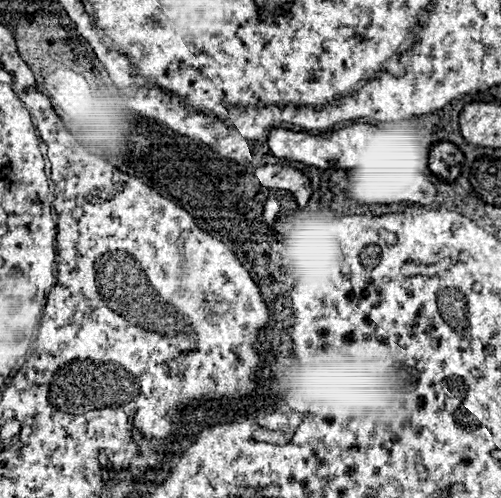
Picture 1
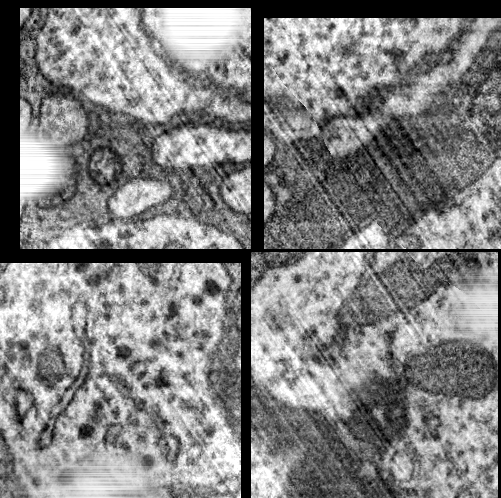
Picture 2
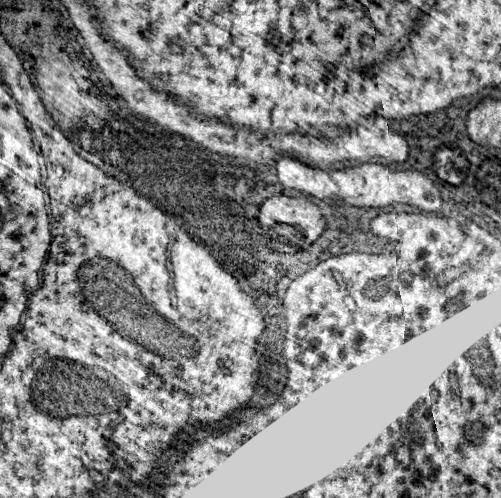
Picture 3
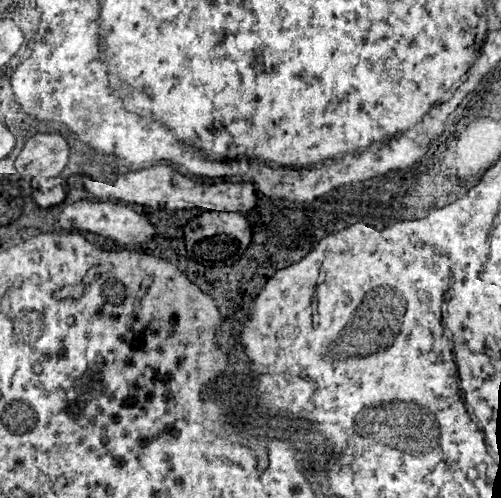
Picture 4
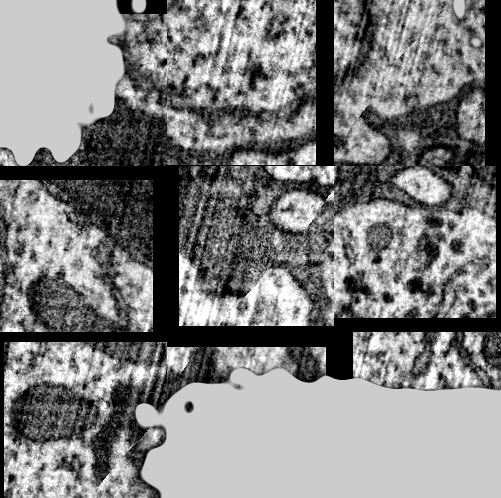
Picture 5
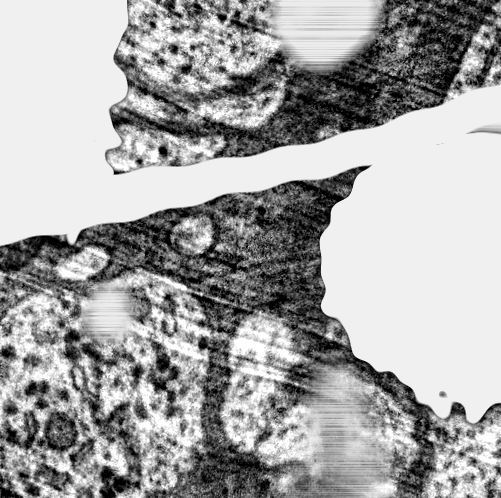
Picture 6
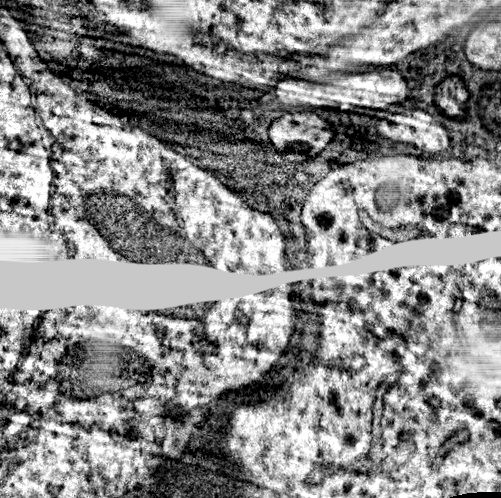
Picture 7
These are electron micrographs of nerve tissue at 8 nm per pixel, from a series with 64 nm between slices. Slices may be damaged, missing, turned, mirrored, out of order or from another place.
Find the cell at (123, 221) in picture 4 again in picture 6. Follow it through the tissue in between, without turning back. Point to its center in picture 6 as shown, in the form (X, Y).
(82, 264)

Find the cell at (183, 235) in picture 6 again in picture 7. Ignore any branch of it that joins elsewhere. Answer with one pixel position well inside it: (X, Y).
(299, 136)

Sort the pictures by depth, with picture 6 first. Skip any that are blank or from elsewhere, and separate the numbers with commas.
6, 5, 2, 7, 3, 1, 4

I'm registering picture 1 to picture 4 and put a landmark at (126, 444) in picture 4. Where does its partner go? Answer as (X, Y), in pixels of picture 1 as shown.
(359, 432)

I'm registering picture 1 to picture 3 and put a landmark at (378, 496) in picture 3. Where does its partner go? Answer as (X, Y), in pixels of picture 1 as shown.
(366, 435)

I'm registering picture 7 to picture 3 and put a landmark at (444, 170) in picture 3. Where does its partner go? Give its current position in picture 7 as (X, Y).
(448, 106)

